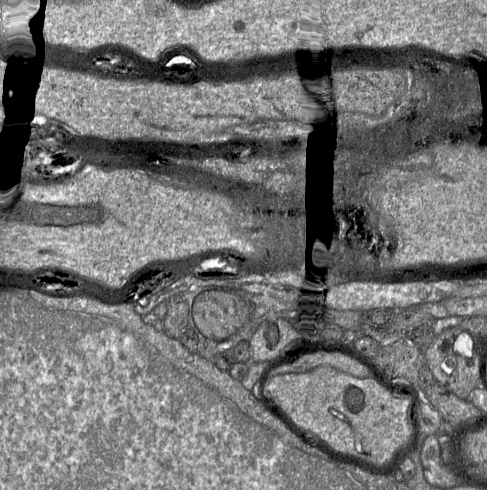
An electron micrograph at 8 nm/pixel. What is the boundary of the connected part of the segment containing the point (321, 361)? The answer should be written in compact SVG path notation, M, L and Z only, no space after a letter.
M316 352L278 371L282 373L307 372L319 366L330 366L357 378L370 377L370 370L357 360L342 352Z

